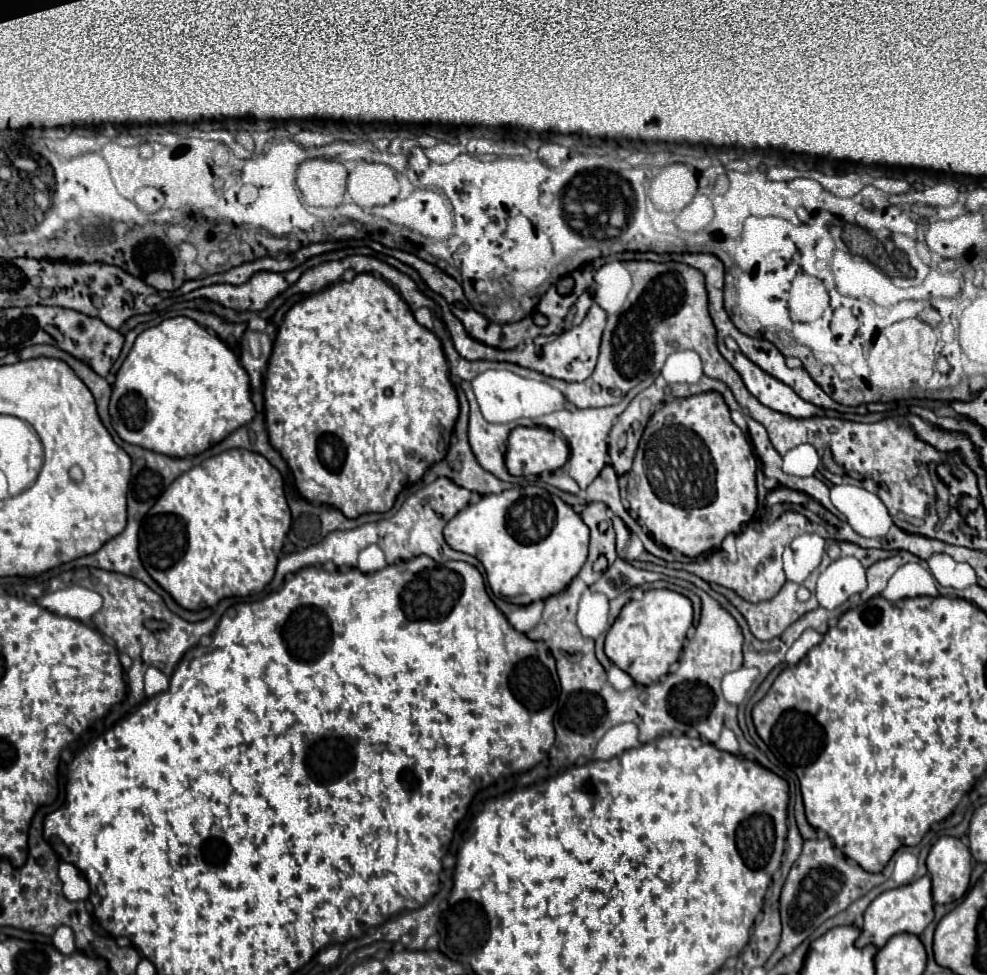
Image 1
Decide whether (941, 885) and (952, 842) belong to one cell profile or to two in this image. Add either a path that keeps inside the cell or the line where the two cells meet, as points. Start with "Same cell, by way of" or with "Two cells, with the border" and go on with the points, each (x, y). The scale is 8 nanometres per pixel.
Same cell, by way of (947, 864)

